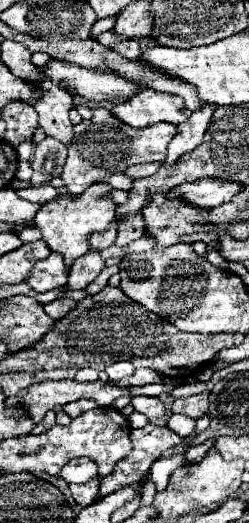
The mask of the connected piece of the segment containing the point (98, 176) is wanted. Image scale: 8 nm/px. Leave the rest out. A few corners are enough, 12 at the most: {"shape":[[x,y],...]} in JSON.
{"shape":[[107,108],[73,128],[71,194],[139,162],[163,162],[177,126],[131,128]]}

